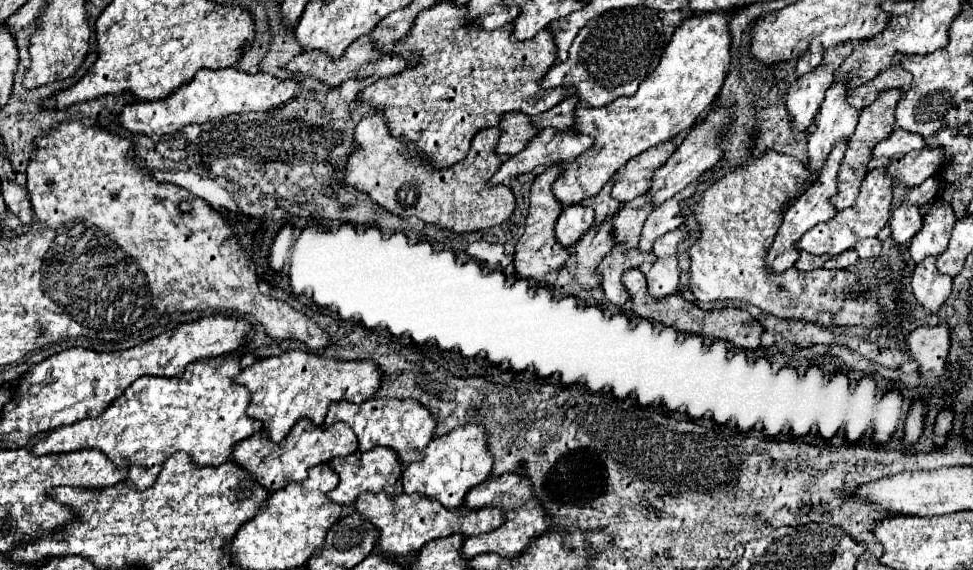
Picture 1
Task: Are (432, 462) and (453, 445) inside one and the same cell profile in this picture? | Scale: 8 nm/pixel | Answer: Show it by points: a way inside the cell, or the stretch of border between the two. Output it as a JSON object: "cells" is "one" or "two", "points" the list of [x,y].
{"cells":"one","points":[[442,450]]}

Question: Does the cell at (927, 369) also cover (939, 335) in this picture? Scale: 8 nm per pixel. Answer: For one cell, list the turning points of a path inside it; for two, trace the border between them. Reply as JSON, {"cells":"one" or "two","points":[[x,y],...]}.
{"cells":"one","points":[[927,352]]}

